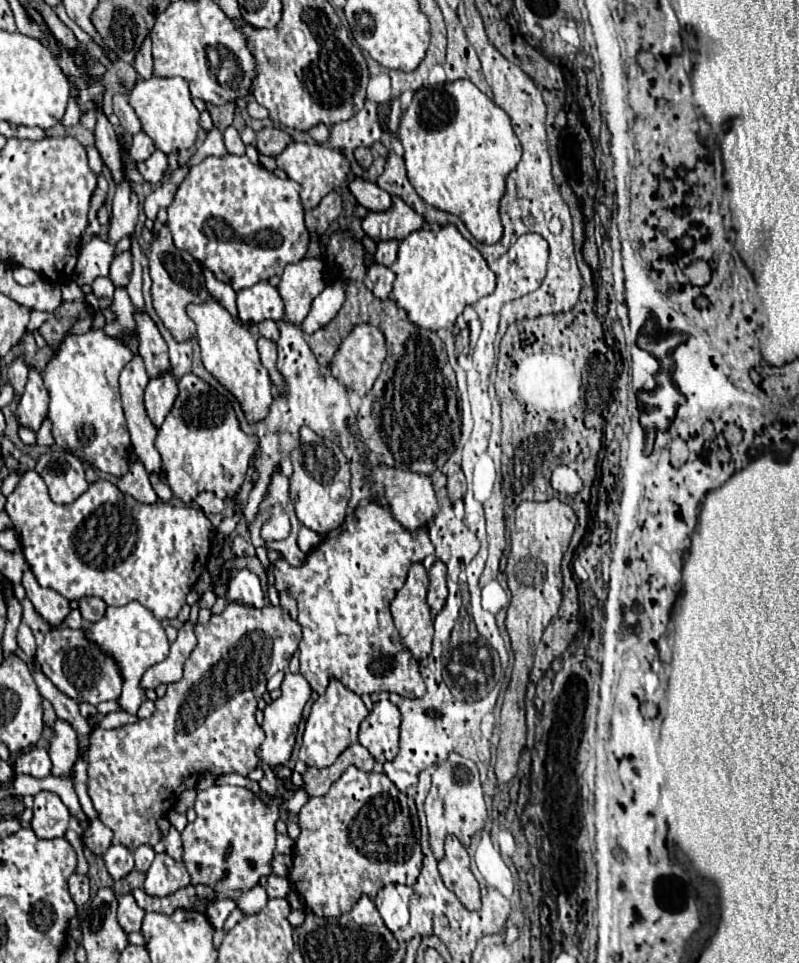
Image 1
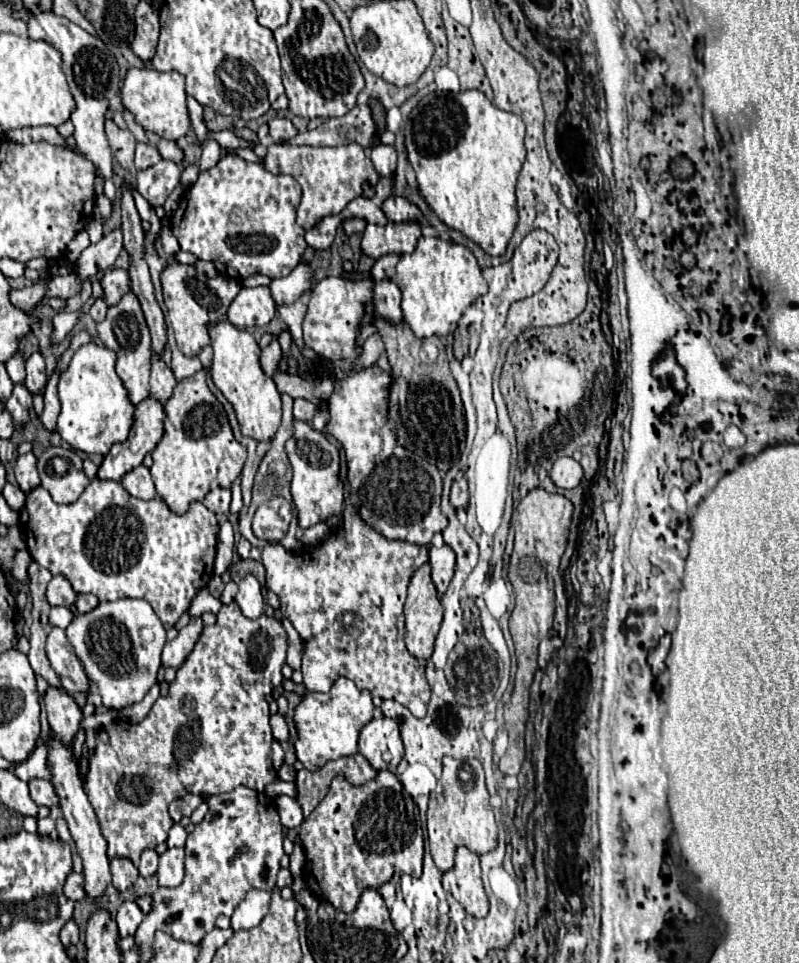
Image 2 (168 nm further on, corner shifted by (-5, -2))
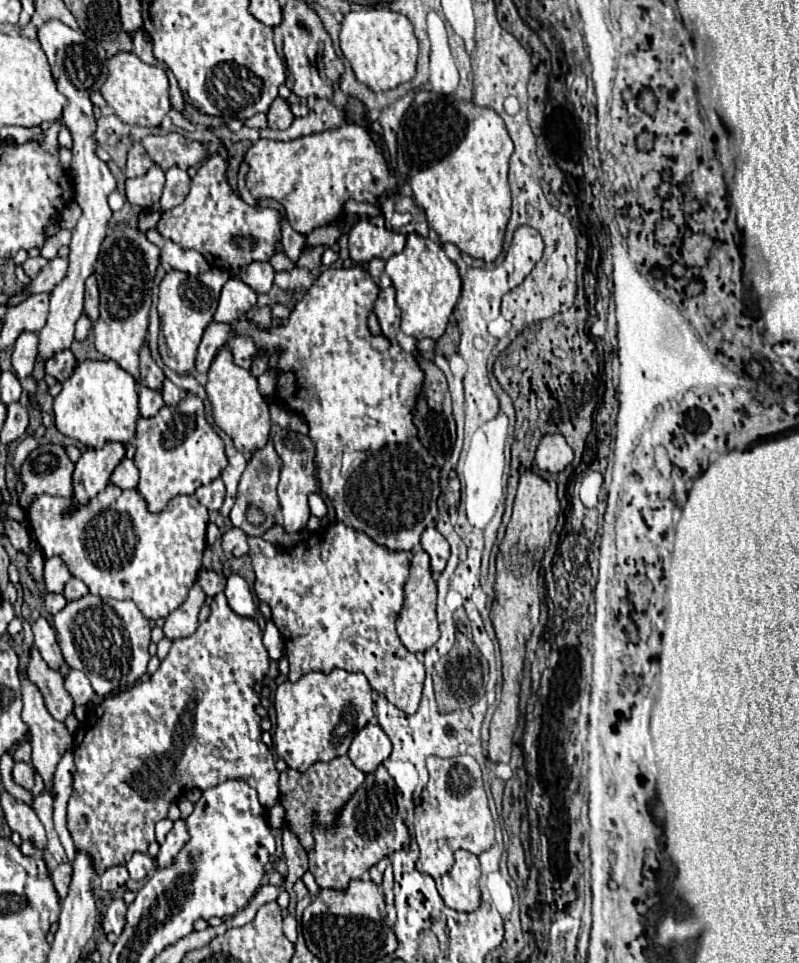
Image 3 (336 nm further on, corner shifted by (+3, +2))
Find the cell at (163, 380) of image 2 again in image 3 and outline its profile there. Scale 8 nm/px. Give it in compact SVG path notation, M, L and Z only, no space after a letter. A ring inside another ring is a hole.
M140 387L140 399L138 399L138 409L142 417L152 417L160 411L160 407L164 405L164 399L158 391L150 389L150 387Z

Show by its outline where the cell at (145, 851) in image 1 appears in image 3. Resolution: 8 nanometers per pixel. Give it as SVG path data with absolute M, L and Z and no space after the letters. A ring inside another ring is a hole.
M134 853L132 859L126 863L126 869L132 879L144 879L154 869L154 859L148 857L146 853Z

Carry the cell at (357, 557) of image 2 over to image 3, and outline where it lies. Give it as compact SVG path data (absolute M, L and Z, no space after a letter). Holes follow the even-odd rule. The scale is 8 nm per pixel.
M336 521L324 531L310 535L308 539L292 545L278 547L262 537L250 537L250 559L254 565L256 581L254 591L260 601L266 601L272 609L272 621L284 637L284 653L290 661L288 679L296 683L310 671L330 673L332 669L344 669L350 673L364 673L370 687L384 695L398 709L414 715L422 697L424 665L406 651L396 633L396 617L404 603L404 583L408 579L412 551L390 551L374 543L366 533L346 527Z

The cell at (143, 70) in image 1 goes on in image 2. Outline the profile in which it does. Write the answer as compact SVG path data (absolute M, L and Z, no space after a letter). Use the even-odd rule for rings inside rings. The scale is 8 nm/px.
M140 1L140 3L136 5L134 23L136 23L136 31L134 31L132 51L134 51L142 61L150 61L150 59L154 57L156 43L158 43L158 33L160 33L158 13L156 13L146 1Z

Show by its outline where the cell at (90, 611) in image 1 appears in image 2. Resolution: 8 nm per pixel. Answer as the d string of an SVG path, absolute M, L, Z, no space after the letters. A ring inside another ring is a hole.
M80 593L80 595L78 595L78 599L76 599L78 613L92 611L96 605L98 605L98 597L96 597L96 595L92 595L92 593Z

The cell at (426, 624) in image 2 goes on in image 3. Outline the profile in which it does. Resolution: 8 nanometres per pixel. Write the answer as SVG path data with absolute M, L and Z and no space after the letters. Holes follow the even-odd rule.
M416 551L414 559L412 559L410 577L404 587L404 605L402 605L402 611L398 613L396 629L398 629L402 645L410 653L424 653L440 637L438 621L436 621L436 583L430 573L430 557L426 555L426 551Z

